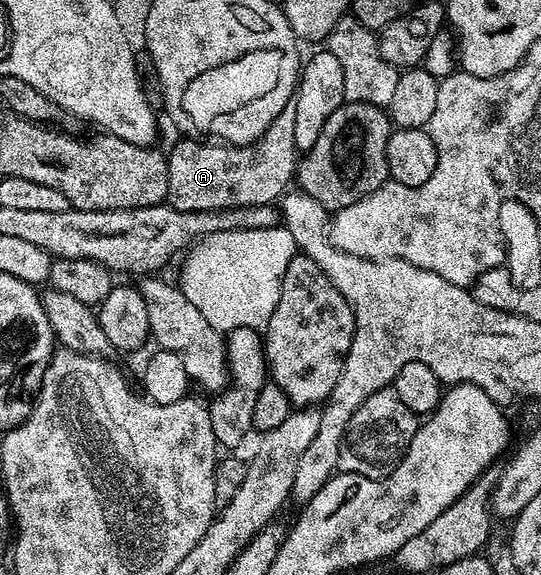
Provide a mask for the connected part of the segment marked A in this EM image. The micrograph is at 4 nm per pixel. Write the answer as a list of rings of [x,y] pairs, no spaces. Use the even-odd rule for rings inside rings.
[[[291,102],[278,113],[262,137],[246,144],[181,139],[167,154],[169,206],[180,212],[217,211],[279,200],[293,182],[298,162],[294,118],[294,102]]]

